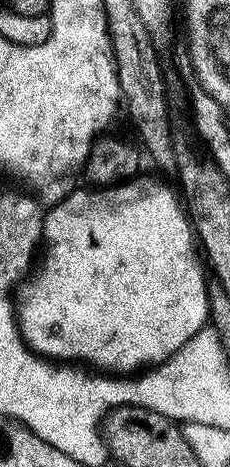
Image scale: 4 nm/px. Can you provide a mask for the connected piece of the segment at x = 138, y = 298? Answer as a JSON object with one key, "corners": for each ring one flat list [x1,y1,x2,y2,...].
{"corners":[[161,178,137,179,119,182,117,185,105,189,89,189,90,191,71,190,70,194,60,203,49,208,44,219,42,237,45,251,40,259,40,266,21,284,16,298,16,314,18,327,22,331,22,338,32,351,51,361,77,361,82,365,89,365,102,373,113,373,118,377,130,377,135,373,145,372,169,362,188,345,188,341,203,330,211,322,209,307,210,283,198,264,196,249,196,232,191,222,187,208,180,198,179,192,169,187]]}

